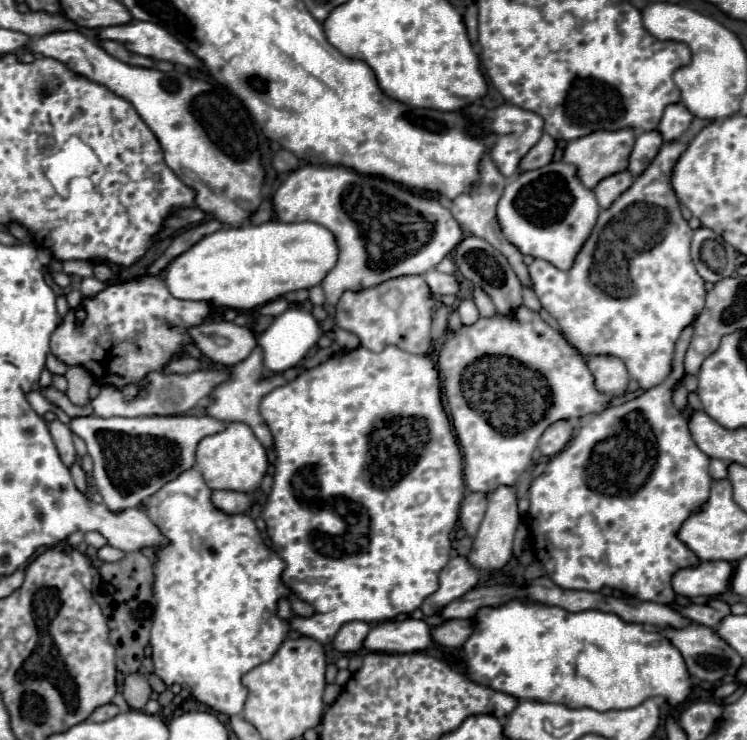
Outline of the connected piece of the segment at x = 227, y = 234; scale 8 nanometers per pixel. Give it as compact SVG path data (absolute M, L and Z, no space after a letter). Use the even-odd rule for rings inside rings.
M246 223L244 227L222 227L172 259L166 283L176 299L210 301L216 307L244 311L262 307L290 291L320 285L336 261L336 239L318 223Z

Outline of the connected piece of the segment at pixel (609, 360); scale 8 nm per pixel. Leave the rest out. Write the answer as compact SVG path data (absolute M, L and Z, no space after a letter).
M610 355L600 357L588 357L586 359L588 369L594 375L594 387L596 391L612 397L624 397L626 387L630 381L630 375L626 371L626 365Z

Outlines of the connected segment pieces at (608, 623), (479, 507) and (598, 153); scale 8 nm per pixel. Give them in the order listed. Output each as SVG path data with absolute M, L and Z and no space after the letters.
M514 599L500 607L484 607L474 617L474 623L474 633L462 649L466 675L480 685L494 687L518 699L562 703L572 709L594 707L596 711L608 711L630 709L650 697L664 697L670 707L678 707L694 687L682 653L662 631L648 631L644 625L626 623L614 613L594 609L570 613L560 607Z
M468 493L464 497L462 507L460 507L460 525L468 537L476 535L476 531L482 523L484 511L486 511L486 503L488 503L486 495L482 495L482 493Z
M594 131L582 139L574 139L566 145L562 161L576 167L576 175L584 187L594 189L602 179L626 171L628 157L634 145L634 131Z

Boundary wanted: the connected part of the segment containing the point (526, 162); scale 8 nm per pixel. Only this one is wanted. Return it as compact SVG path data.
M542 135L540 141L520 159L518 163L518 171L534 171L538 167L544 167L546 163L552 161L552 153L554 153L554 139L550 135Z

